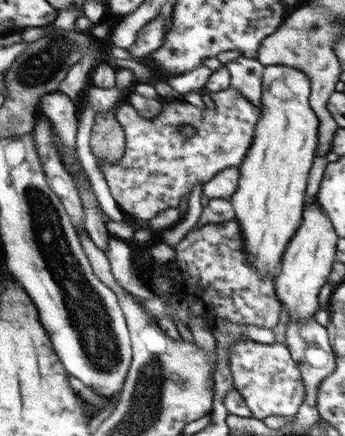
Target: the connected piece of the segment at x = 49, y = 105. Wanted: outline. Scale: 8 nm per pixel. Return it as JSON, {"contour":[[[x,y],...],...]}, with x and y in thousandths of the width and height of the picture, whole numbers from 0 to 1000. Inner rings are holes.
{"contour":[[[159,206],[116,225],[113,252],[148,278],[174,328],[217,346],[217,307],[229,287],[229,261],[217,236],[177,206]]]}

